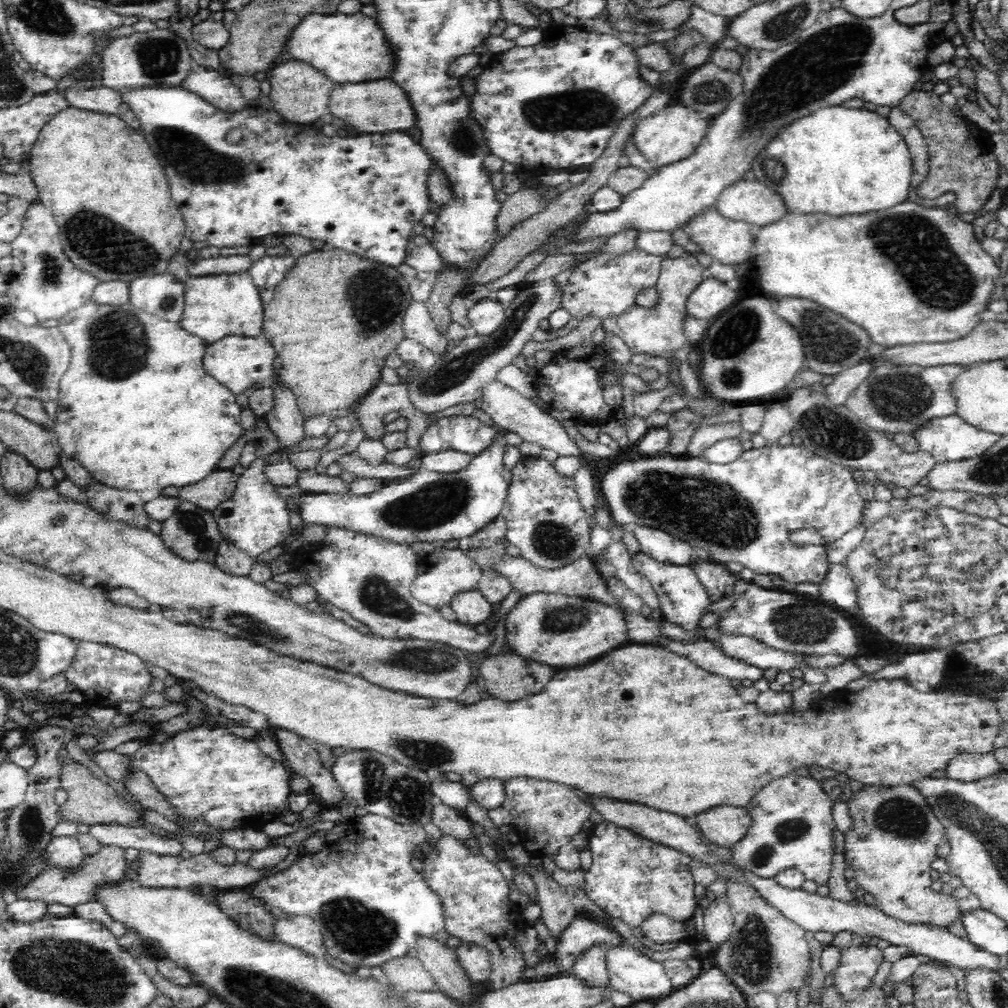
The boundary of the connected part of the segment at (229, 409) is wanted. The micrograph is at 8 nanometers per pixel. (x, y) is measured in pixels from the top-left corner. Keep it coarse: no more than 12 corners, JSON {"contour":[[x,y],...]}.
{"contour":[[94,301],[53,429],[98,483],[216,470],[245,432],[208,342]]}

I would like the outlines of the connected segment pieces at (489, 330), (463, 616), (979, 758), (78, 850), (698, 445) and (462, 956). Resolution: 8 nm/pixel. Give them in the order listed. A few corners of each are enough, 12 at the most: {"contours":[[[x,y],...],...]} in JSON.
{"contours":[[[480,299],[467,312],[480,337],[505,321],[505,308],[495,299]],[[458,590],[456,621],[476,626],[492,614],[478,590]],[[962,753],[946,762],[952,780],[1002,771],[995,754]],[[76,835],[54,837],[48,867],[81,866],[84,852]],[[740,422],[706,424],[694,432],[685,457],[703,459],[704,450],[737,438]],[[470,943],[454,950],[462,972],[477,986],[490,974],[487,951]]]}

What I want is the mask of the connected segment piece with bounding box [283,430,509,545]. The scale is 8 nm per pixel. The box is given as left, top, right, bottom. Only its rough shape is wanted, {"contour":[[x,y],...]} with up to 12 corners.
{"contour":[[506,431],[456,473],[369,495],[293,493],[304,526],[398,544],[462,539],[501,514]]}

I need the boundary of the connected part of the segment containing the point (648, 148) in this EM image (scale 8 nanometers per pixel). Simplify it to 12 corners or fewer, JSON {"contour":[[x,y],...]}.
{"contour":[[680,101],[633,130],[634,146],[654,168],[694,152],[706,116]]}

